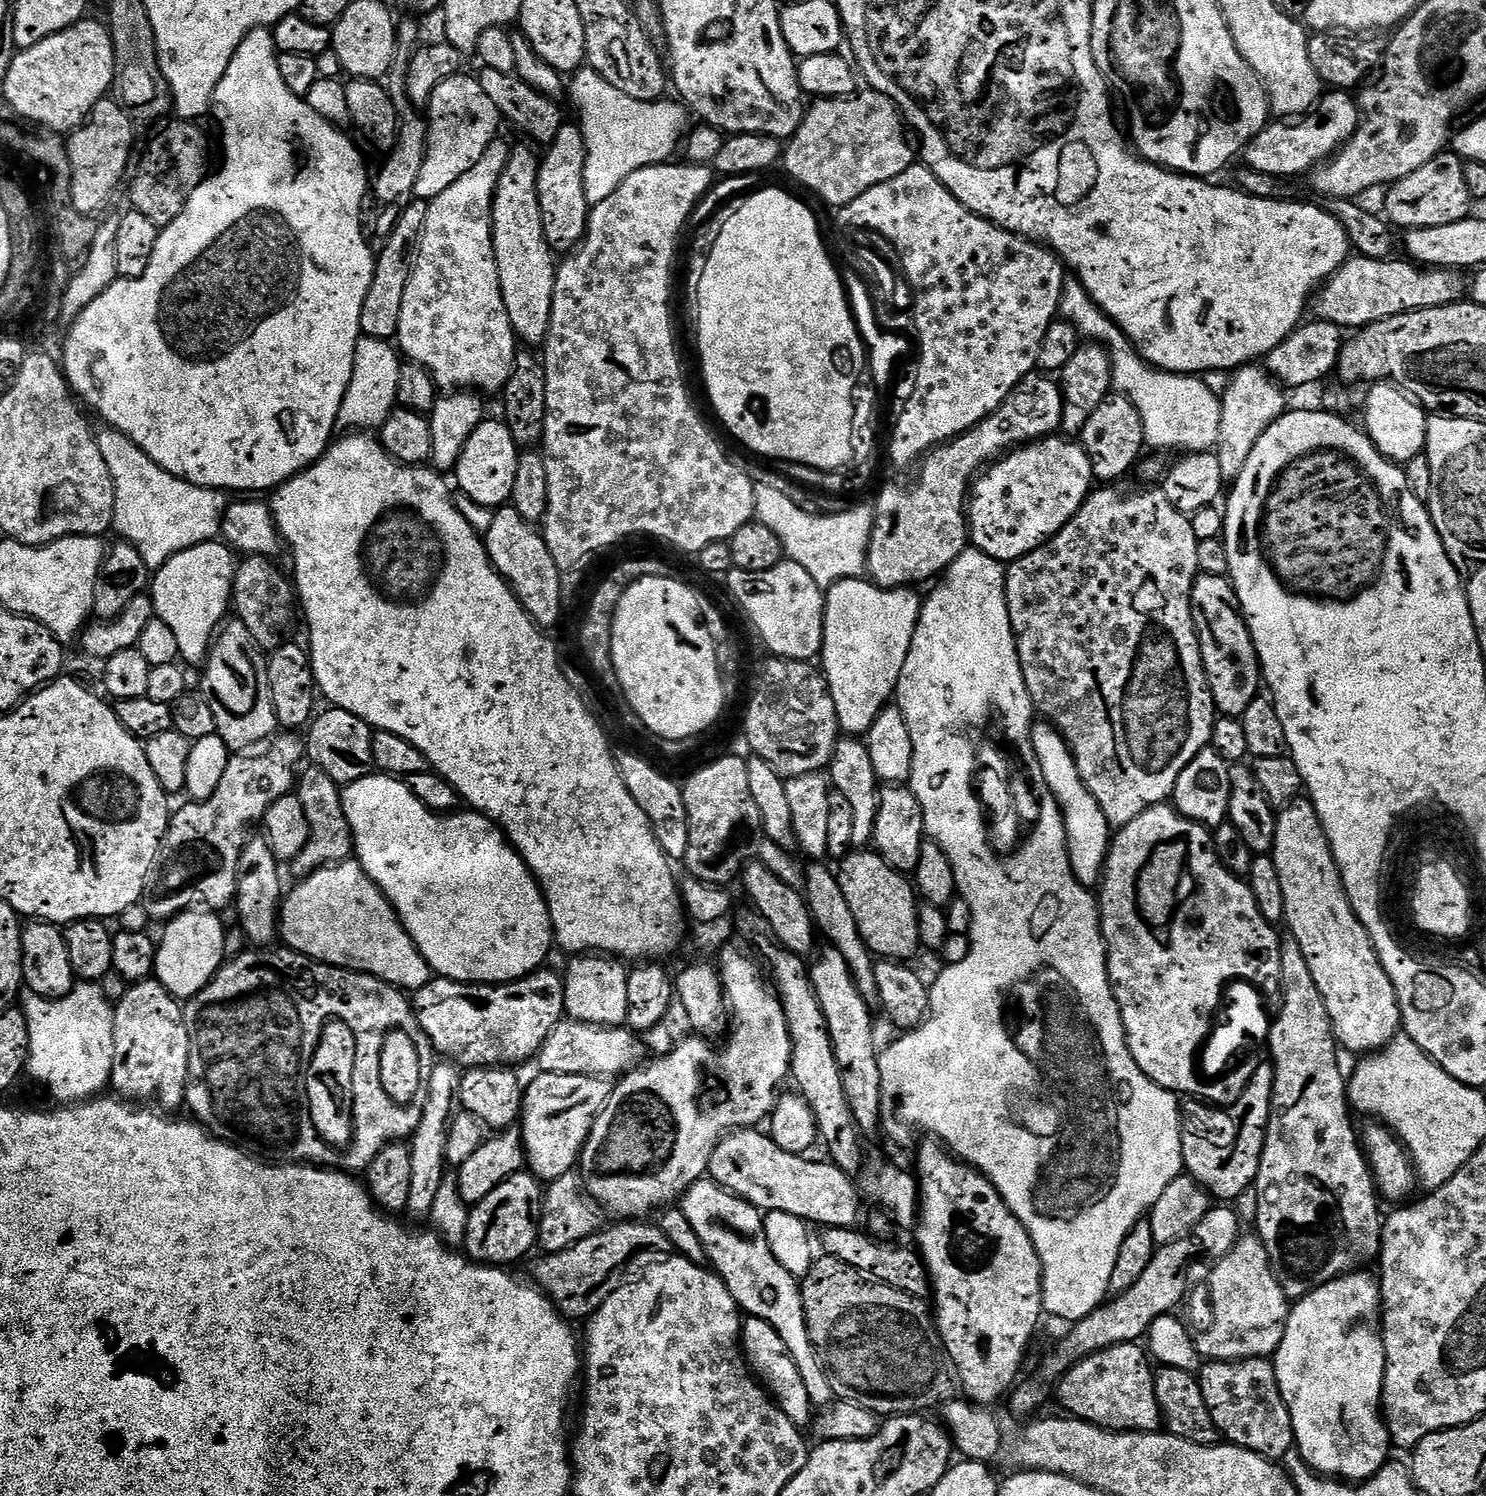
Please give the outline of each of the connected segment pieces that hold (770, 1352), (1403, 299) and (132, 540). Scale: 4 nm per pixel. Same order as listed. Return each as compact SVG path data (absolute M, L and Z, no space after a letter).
M745 1319L742 1324L742 1351L749 1369L764 1385L776 1405L783 1410L786 1418L790 1418L790 1422L794 1422L797 1428L807 1429L814 1419L814 1406L810 1402L810 1394L806 1394L802 1378L798 1375L798 1366L794 1366L794 1358L790 1358L790 1350L786 1350L782 1338L778 1338L778 1330L761 1320Z
M1359 254L1353 255L1330 279L1325 280L1315 293L1310 304L1311 311L1316 311L1315 319L1326 324L1334 324L1341 330L1347 330L1347 328L1359 330L1374 322L1394 318L1398 314L1455 304L1463 297L1460 296L1463 292L1465 295L1466 280L1460 277L1463 275L1459 271L1417 266L1407 259L1404 260L1398 260L1398 258L1375 260Z
M105 427L97 435L98 450L102 450L102 458L106 458L106 466L110 470L110 478L114 482L114 518L112 528L121 541L127 542L142 554L142 562L150 570L161 568L174 554L182 554L182 550L190 550L199 544L213 543L221 535L226 507L225 493L214 488L194 486L190 482L180 480L174 474L162 470L158 462L154 462L137 446L129 436L123 436L115 428Z

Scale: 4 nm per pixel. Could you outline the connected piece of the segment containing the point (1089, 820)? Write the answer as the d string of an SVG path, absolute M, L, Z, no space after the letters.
M1036 722L1032 725L1032 749L1036 755L1036 764L1048 783L1047 791L1056 799L1060 812L1064 816L1066 838L1068 839L1068 857L1070 866L1085 886L1099 885L1103 874L1104 864L1108 860L1110 843L1110 825L1106 814L1102 814L1102 806L1086 790L1082 782L1082 774L1078 774L1078 766L1074 762L1064 735L1047 722Z

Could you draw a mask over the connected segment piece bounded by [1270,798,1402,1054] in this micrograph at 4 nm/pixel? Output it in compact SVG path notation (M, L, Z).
M1301 798L1290 806L1279 809L1274 846L1270 855L1274 866L1278 866L1278 878L1282 881L1287 931L1298 942L1298 946L1302 946L1302 954L1306 954L1310 974L1314 974L1318 994L1322 994L1322 1002L1326 1002L1326 1014L1330 1014L1332 1033L1335 1034L1339 1047L1343 1051L1345 1048L1348 1052L1360 1052L1359 1054L1375 1054L1383 1050L1401 1031L1400 1003L1386 970L1382 970L1382 962L1368 932L1354 914L1348 896L1344 893L1340 868L1311 800Z

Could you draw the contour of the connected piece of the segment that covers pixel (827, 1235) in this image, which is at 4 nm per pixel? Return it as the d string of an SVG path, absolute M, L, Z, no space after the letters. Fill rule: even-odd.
M859 1227L851 1228L824 1228L824 1249L823 1255L833 1256L846 1266L854 1266L854 1270L862 1270L862 1274L873 1276L878 1282L886 1286L894 1286L911 1296L927 1297L930 1292L930 1281L928 1269L924 1266L924 1261L911 1247L895 1248L892 1244L879 1244L875 1235L867 1231L859 1232Z

